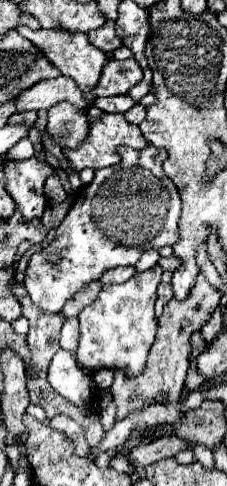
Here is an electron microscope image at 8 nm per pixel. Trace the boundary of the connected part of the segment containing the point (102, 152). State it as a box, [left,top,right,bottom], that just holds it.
[62,106,148,172]

